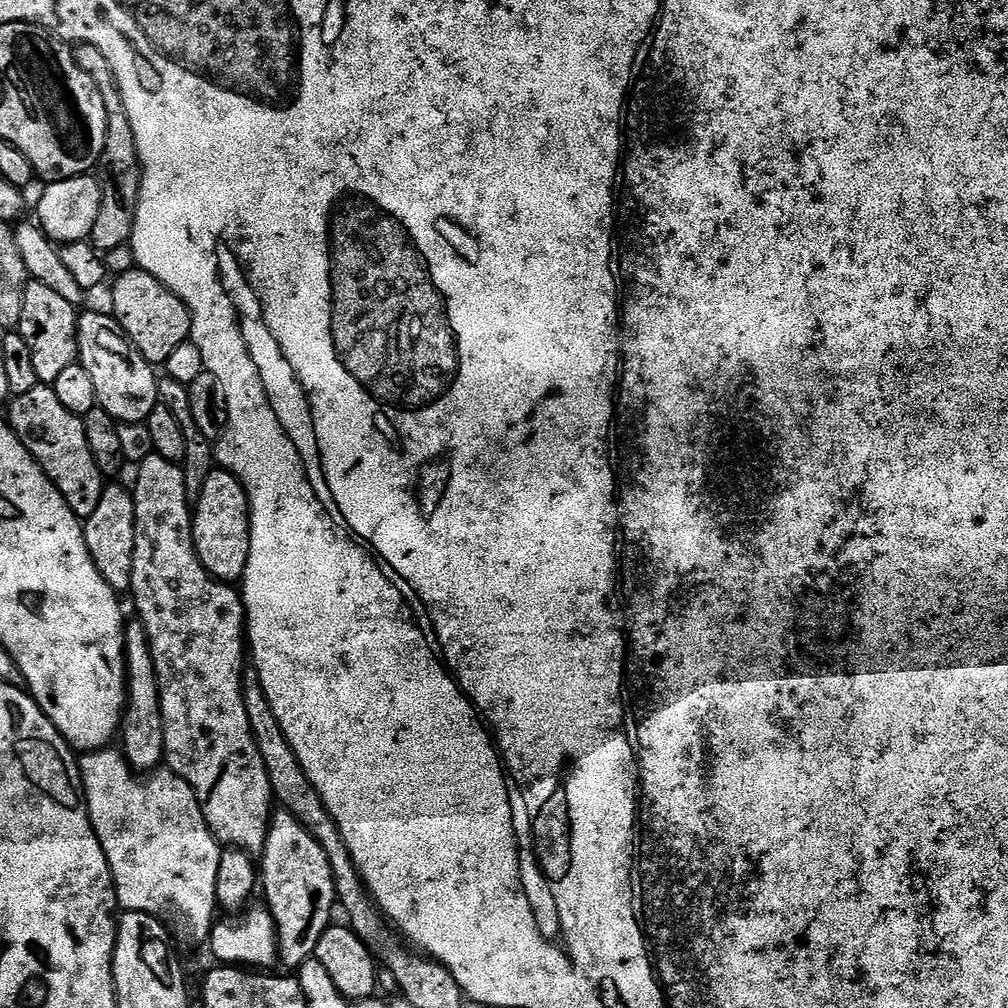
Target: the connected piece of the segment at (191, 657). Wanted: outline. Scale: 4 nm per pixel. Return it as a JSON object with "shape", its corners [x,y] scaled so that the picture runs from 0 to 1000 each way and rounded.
{"shape":[[[157,400],[150,413],[146,415],[145,425],[152,444],[158,452],[147,452],[139,460],[135,468],[135,484],[130,485],[131,497],[133,498],[133,510],[135,511],[135,537],[133,538],[133,565],[131,566],[131,581],[129,592],[135,598],[134,610],[143,619],[145,629],[149,633],[149,641],[153,649],[153,665],[157,669],[157,685],[161,696],[161,712],[165,724],[165,740],[163,741],[163,753],[170,765],[176,766],[182,774],[192,784],[200,800],[200,808],[208,819],[208,823],[218,834],[219,838],[228,841],[239,841],[247,847],[257,847],[262,843],[264,827],[266,826],[266,814],[270,813],[272,805],[272,791],[268,772],[264,768],[264,760],[260,756],[260,748],[256,748],[256,740],[250,731],[248,724],[248,712],[244,712],[244,700],[240,696],[240,681],[238,672],[244,662],[244,608],[239,588],[234,587],[229,578],[210,574],[206,566],[200,562],[200,558],[194,549],[192,534],[190,533],[190,510],[191,503],[188,501],[185,490],[185,478],[183,477],[183,465],[180,459],[184,452],[184,433],[176,416],[163,401]]]}

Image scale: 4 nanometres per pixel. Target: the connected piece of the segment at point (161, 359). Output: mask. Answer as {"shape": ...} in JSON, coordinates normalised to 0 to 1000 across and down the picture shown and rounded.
{"shape":[[[138,264],[125,272],[114,275],[111,282],[111,306],[113,313],[128,340],[139,349],[141,355],[152,363],[162,363],[169,351],[190,331],[190,313],[187,306],[157,276],[143,270]]]}

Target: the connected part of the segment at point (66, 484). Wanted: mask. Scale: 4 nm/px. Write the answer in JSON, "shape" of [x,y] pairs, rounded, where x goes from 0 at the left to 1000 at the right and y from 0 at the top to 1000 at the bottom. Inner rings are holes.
{"shape":[[[41,380],[26,391],[12,393],[6,408],[6,416],[12,429],[52,475],[52,480],[60,487],[62,494],[65,494],[65,502],[73,506],[80,518],[87,516],[101,494],[105,474],[97,466],[93,450],[89,450],[82,416],[65,407],[65,403],[58,399],[58,391],[54,391],[52,384]]]}

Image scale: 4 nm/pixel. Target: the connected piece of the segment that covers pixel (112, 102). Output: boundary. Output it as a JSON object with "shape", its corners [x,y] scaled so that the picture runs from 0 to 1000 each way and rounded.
{"shape":[[[76,43],[71,48],[71,56],[77,65],[81,65],[85,73],[89,73],[105,105],[105,145],[99,154],[99,162],[93,168],[95,180],[99,183],[100,200],[97,204],[97,217],[93,219],[93,228],[89,235],[91,245],[102,252],[113,248],[113,244],[128,241],[131,237],[131,222],[135,218],[135,197],[139,191],[139,164],[133,129],[129,125],[129,117],[125,113],[125,105],[121,101],[121,93],[113,77],[113,69],[109,69],[109,62],[105,62],[105,57],[101,55],[101,50],[97,50],[97,46],[88,44]]]}

